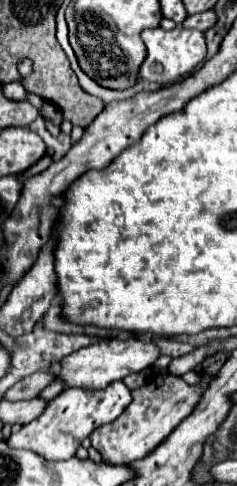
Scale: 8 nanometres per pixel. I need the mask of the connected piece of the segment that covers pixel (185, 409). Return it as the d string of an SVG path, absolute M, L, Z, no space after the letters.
M169 374L167 378L155 376L155 380L131 392L133 402L115 422L103 424L91 434L93 448L97 448L103 460L111 464L125 464L151 454L195 410L211 380L211 374L203 374L197 386L189 386L175 374Z

